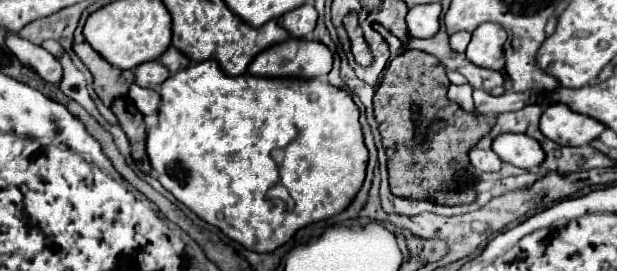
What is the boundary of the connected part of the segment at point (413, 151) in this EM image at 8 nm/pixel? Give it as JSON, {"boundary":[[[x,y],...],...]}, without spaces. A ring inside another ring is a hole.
{"boundary":[[[408,50],[398,56],[388,68],[374,96],[374,114],[380,124],[382,144],[388,156],[390,188],[396,196],[408,200],[432,200],[444,206],[472,204],[476,200],[476,184],[480,182],[478,172],[468,160],[470,148],[478,144],[496,124],[496,116],[470,114],[456,102],[446,98],[450,80],[442,62],[422,50]],[[418,108],[420,120],[414,124],[414,110]],[[434,116],[448,122],[442,132],[428,134],[424,142],[416,142],[416,132],[426,128]]]}

